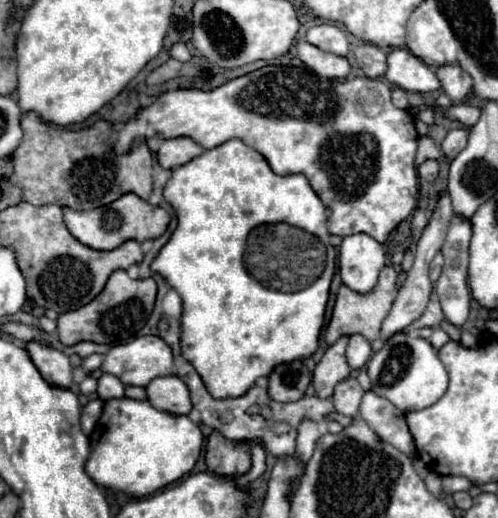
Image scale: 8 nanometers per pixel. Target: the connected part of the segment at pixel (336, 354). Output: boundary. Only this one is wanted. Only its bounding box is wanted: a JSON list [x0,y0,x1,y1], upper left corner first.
[313,337,351,397]

